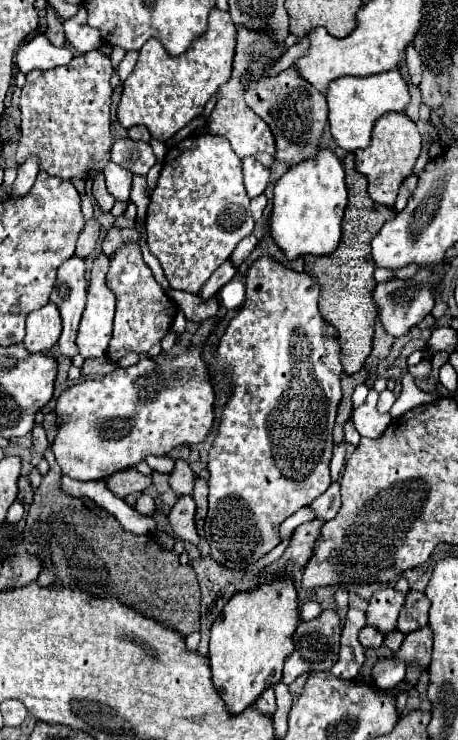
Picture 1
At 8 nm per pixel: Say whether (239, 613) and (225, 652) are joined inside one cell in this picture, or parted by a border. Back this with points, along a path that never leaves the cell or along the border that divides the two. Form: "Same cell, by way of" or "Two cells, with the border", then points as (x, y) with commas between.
Same cell, by way of (228, 630)

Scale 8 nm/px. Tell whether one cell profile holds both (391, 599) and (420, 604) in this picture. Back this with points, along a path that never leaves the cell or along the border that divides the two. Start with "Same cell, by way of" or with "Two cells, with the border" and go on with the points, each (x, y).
Two cells, with the border (397, 629), (397, 619), (400, 610), (402, 609), (402, 606), (404, 606), (405, 604), (406, 595)

